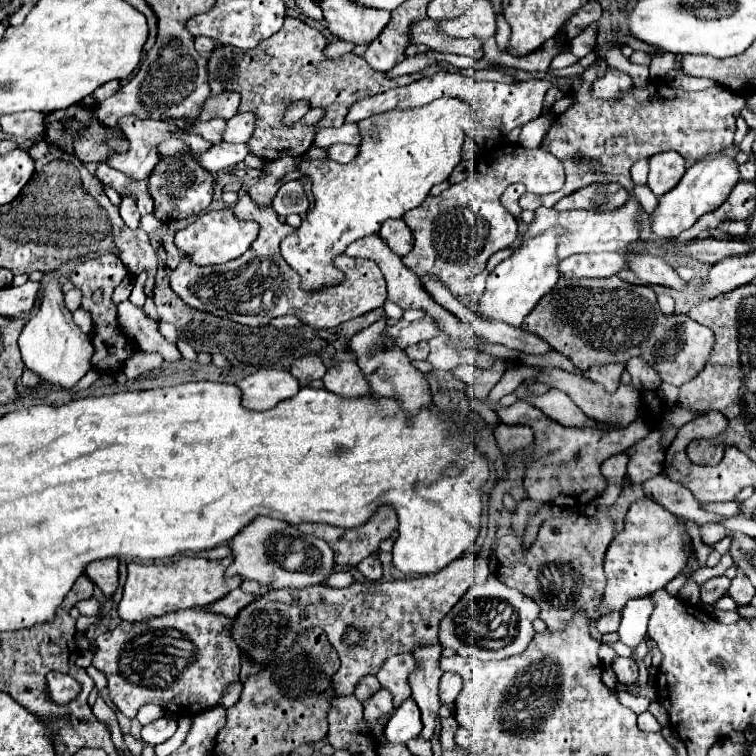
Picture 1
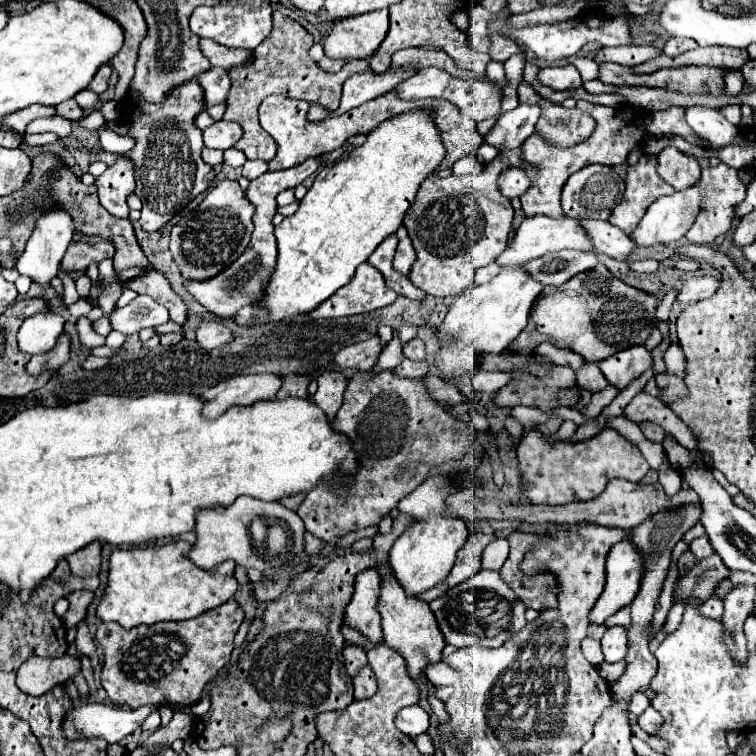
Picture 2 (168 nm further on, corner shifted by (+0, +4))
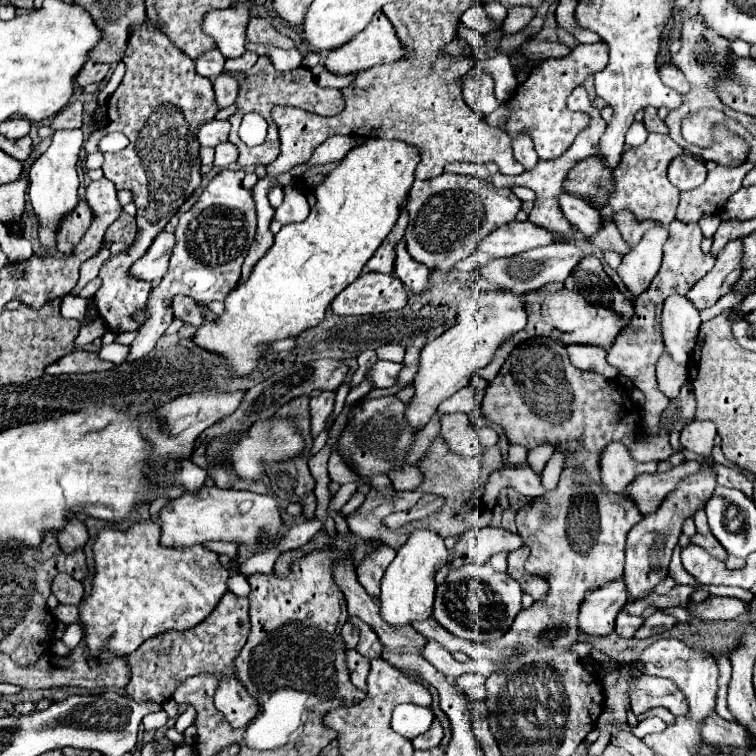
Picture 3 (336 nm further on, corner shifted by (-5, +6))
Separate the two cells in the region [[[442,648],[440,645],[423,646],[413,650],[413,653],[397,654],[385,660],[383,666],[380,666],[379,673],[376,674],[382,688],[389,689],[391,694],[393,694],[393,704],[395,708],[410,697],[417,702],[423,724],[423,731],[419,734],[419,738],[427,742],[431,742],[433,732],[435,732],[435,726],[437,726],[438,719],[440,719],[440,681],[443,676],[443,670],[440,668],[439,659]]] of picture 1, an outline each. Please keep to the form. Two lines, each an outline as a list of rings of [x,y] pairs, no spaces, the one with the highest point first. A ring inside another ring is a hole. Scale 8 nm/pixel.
[[[423,646],[413,650],[413,656],[420,661],[420,667],[410,677],[412,698],[417,702],[423,731],[419,738],[431,742],[441,708],[440,681],[443,670],[440,668],[442,646]]]
[[[401,653],[385,660],[380,666],[376,677],[382,688],[389,689],[393,694],[394,707],[401,705],[405,699],[412,697],[410,677],[420,667],[420,661],[415,659],[413,653]]]

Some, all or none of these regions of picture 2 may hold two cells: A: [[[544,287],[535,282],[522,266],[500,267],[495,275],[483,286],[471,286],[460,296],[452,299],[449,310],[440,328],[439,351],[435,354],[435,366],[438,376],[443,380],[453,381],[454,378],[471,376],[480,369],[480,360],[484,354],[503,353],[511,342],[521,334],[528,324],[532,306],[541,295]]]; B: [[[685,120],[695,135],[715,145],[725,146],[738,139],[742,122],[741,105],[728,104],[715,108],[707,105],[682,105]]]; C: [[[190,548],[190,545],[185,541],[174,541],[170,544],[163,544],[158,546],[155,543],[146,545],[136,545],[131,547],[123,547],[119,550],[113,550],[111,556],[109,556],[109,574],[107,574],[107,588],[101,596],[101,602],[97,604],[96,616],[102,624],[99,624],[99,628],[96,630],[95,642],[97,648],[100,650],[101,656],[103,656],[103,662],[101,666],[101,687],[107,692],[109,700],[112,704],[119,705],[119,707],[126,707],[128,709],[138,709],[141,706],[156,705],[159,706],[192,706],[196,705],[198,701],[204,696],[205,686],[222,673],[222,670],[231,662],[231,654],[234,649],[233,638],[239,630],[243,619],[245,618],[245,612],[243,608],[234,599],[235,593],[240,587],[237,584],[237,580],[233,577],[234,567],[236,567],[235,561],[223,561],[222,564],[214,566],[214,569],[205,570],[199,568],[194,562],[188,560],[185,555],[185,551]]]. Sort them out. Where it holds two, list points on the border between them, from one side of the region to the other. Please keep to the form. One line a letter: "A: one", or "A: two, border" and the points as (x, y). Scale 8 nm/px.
A: one
B: two, border (718, 108), (728, 121), (738, 127)
C: two, border (233, 599), (180, 621), (158, 621), (130, 629), (116, 621), (103, 622)

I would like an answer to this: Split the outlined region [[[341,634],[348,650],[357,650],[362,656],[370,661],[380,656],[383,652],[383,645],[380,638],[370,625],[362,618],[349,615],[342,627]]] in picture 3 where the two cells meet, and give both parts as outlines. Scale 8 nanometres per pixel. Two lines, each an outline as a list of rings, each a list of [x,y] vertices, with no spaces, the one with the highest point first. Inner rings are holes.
[[[349,615],[347,621],[351,622],[359,632],[359,641],[355,650],[370,661],[380,656],[383,652],[383,645],[374,629],[359,616]]]
[[[345,622],[344,626],[342,627],[341,634],[346,645],[346,649],[356,649],[359,641],[359,632],[357,632],[357,629],[351,622]]]

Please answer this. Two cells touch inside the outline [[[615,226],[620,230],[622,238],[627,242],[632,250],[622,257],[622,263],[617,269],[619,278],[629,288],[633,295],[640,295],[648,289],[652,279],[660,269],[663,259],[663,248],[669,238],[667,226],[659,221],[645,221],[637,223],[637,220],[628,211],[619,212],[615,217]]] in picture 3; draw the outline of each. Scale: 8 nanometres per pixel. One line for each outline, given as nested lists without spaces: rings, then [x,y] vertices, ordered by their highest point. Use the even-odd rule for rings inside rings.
[[[628,211],[619,212],[615,217],[615,226],[620,230],[622,238],[627,242],[630,247],[635,246],[640,242],[641,236],[651,228],[653,221],[645,221],[637,223],[637,220]]]
[[[655,221],[635,248],[622,257],[617,274],[631,294],[640,295],[648,289],[662,264],[663,248],[668,238],[667,226]]]

